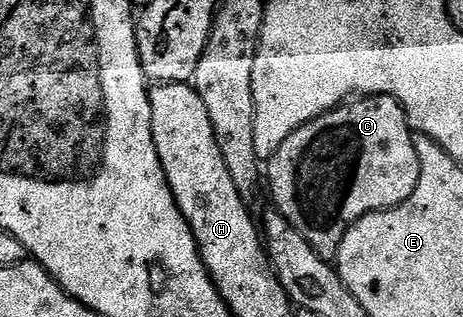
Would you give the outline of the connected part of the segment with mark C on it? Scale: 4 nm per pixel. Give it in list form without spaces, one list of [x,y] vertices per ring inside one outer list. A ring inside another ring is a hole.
[[[392,97],[352,99],[329,113],[298,127],[281,143],[266,165],[266,185],[272,188],[272,201],[278,212],[318,251],[326,262],[335,262],[348,228],[367,213],[397,209],[418,187],[420,160],[416,137],[408,125],[404,109]]]

